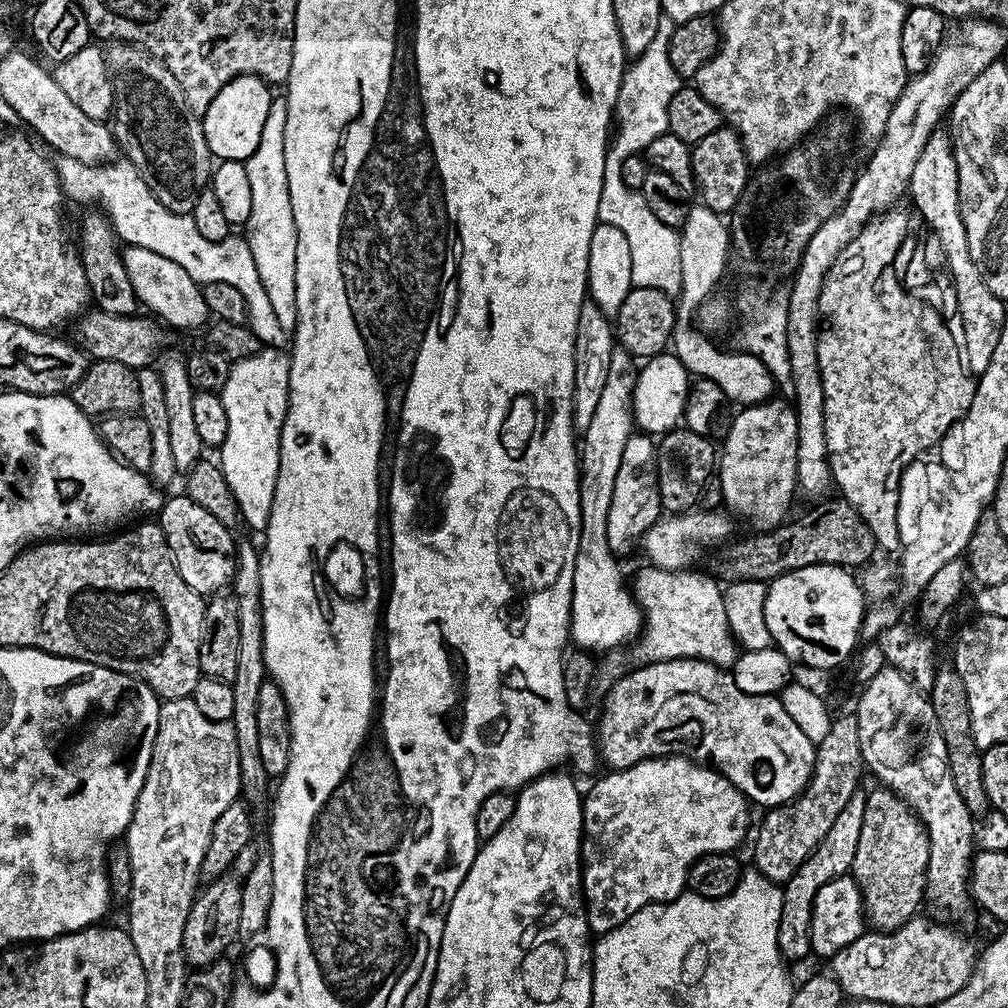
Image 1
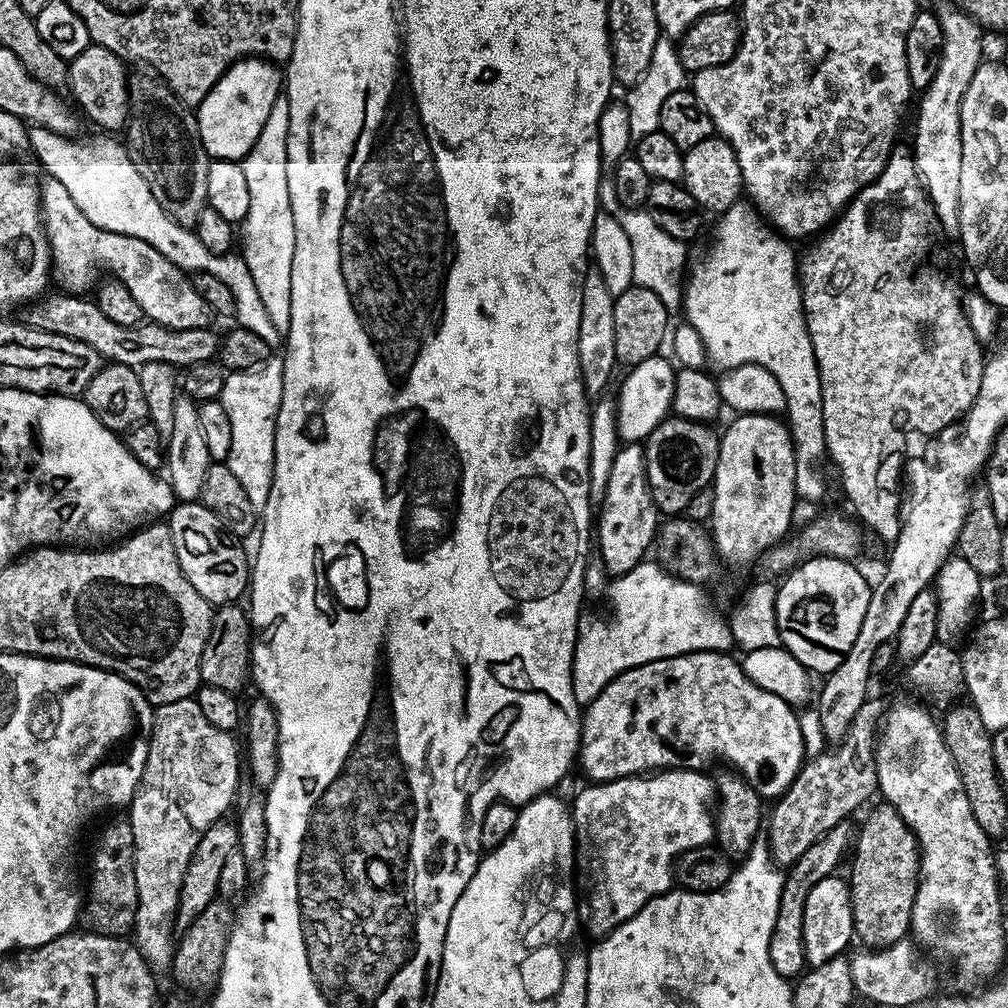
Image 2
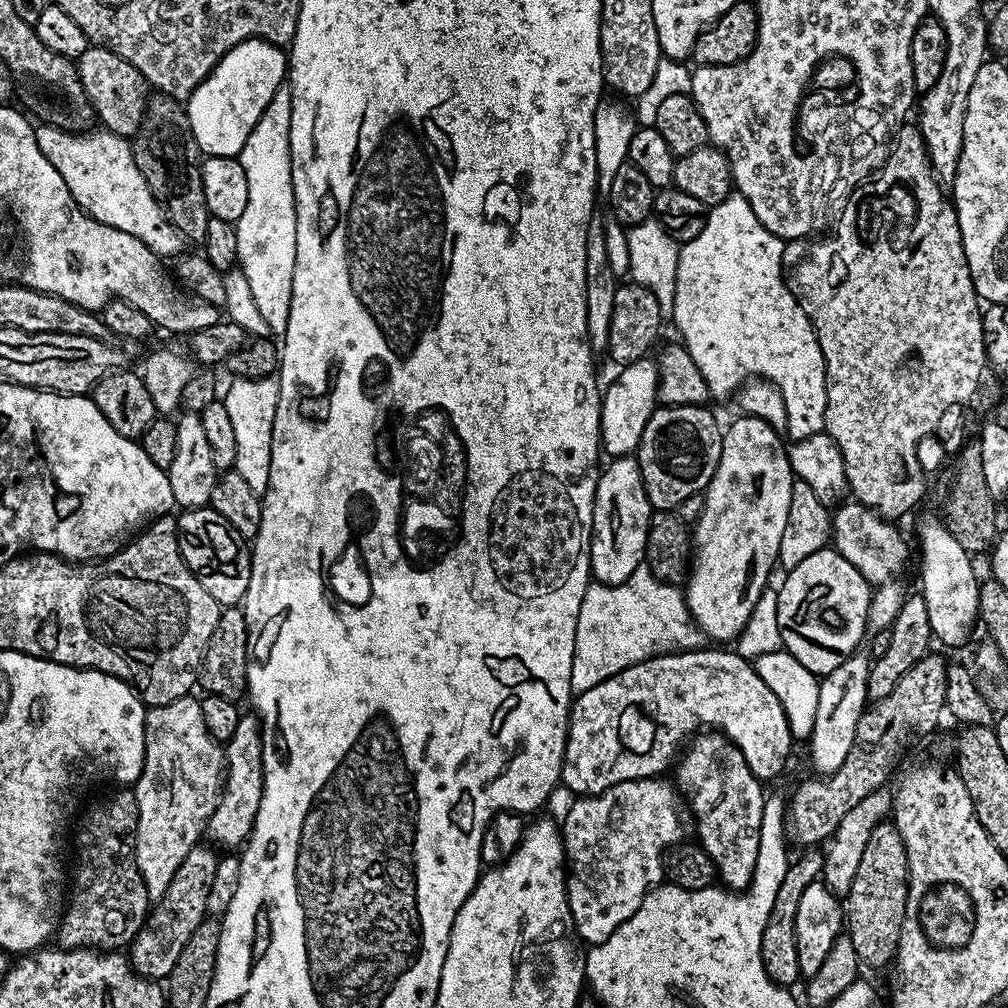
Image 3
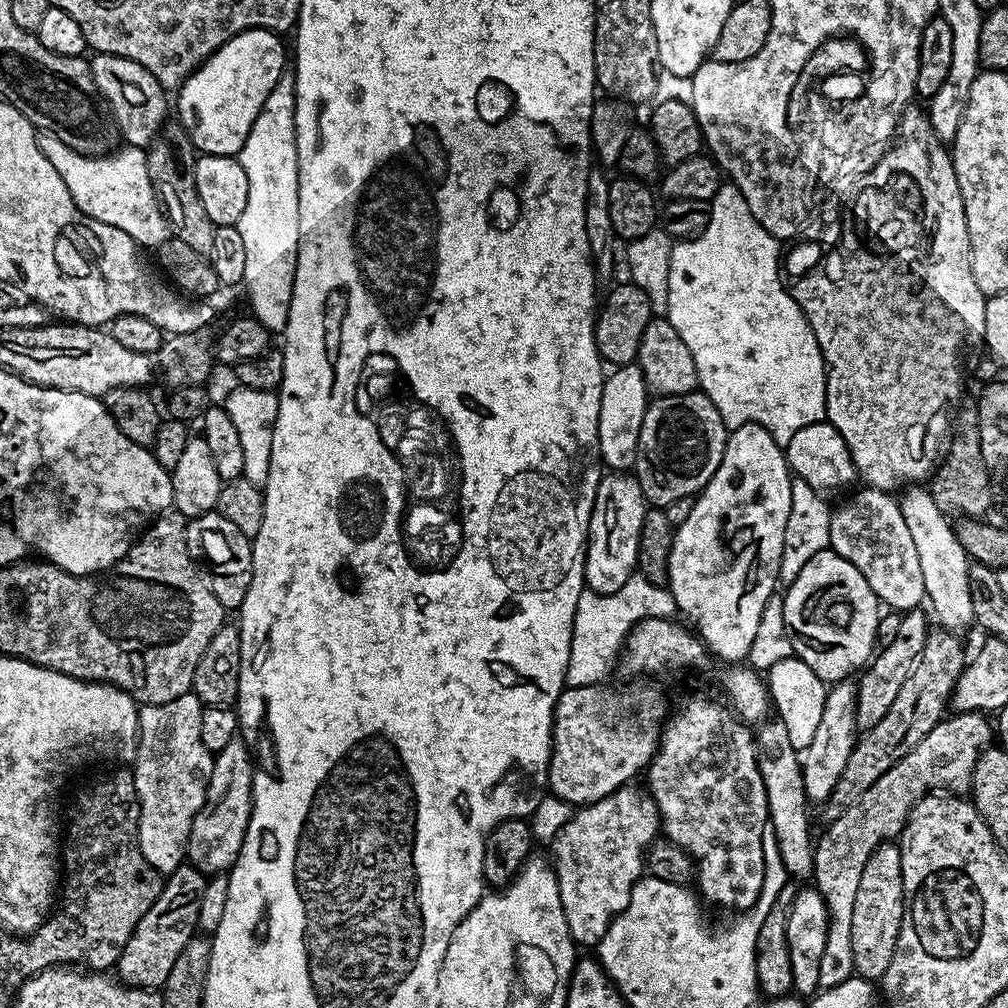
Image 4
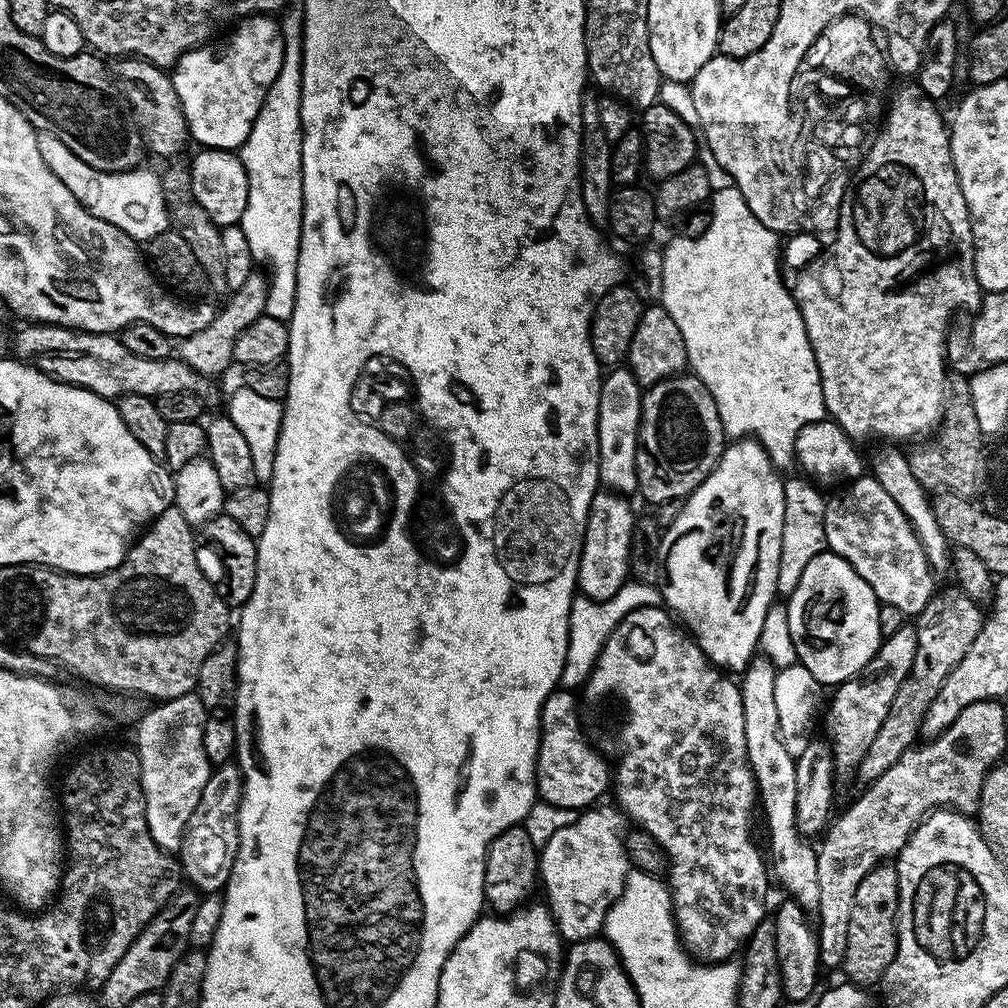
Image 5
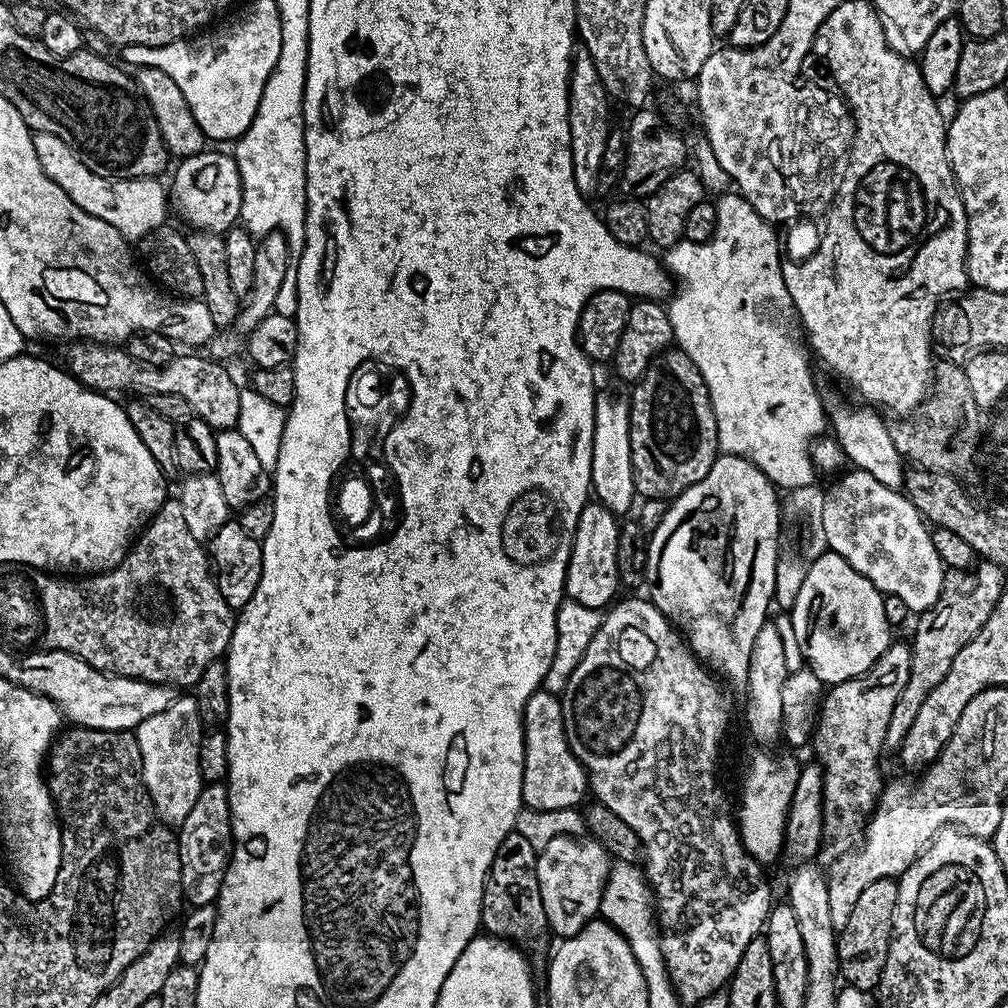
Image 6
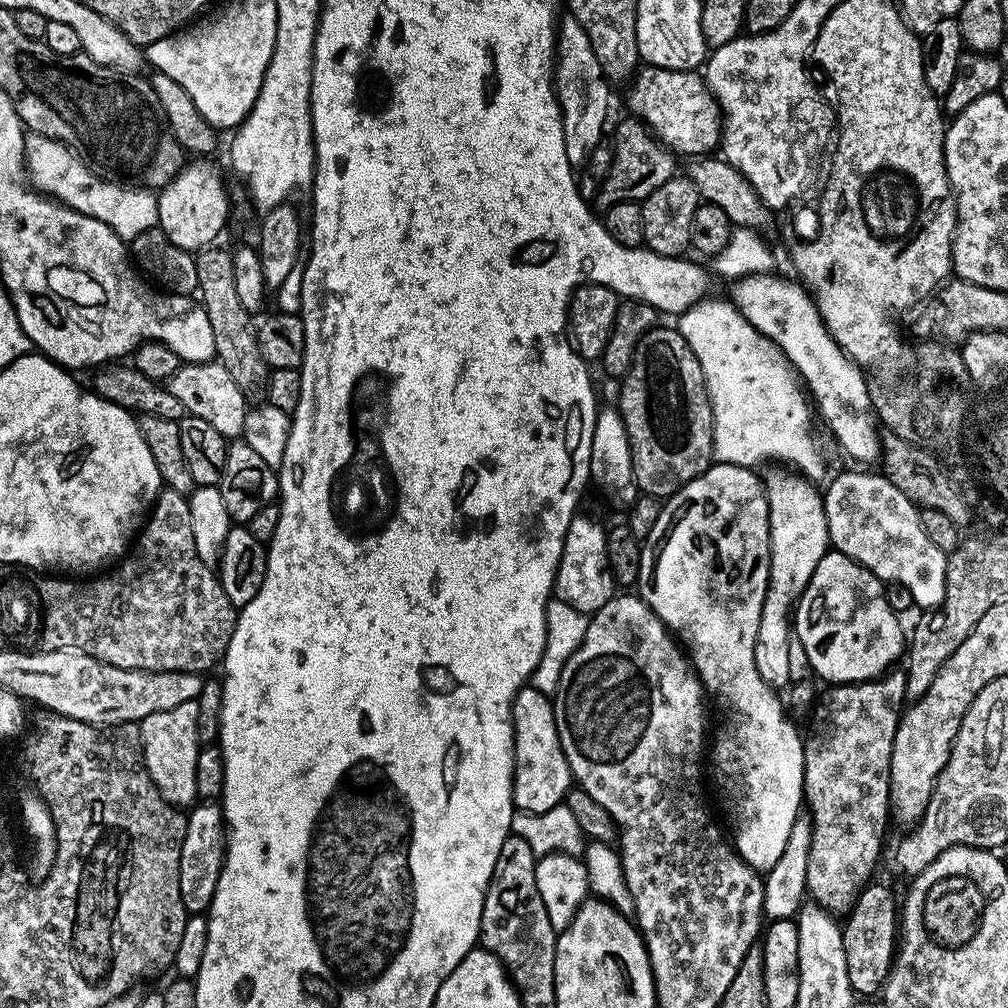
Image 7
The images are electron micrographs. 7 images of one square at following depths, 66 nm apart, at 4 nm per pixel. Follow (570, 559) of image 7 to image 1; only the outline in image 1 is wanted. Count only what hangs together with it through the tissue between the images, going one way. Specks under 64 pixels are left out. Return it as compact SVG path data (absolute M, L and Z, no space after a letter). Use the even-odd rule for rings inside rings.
M633 434L622 450L622 463L618 465L618 478L614 478L614 494L610 502L610 514L606 534L608 549L614 554L628 552L643 541L646 530L661 519L660 491L656 473L656 444L648 434Z

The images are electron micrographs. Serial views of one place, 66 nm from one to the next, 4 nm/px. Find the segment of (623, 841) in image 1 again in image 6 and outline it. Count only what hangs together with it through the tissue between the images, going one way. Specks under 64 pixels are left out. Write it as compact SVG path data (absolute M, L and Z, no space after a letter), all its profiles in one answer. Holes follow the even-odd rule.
M558 836L550 839L546 848L536 858L538 874L538 890L542 894L542 910L546 910L546 918L551 935L556 938L578 934L592 920L597 919L604 893L604 883L608 880L610 857L607 849L593 838L577 838L575 836Z

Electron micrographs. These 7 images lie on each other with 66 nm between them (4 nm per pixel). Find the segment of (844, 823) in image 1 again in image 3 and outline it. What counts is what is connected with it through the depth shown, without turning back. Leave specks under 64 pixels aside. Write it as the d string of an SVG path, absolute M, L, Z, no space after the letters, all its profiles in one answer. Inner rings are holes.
M808 850L805 856L800 856L791 861L786 870L786 878L782 878L782 886L778 886L778 895L774 898L774 906L770 909L770 918L766 918L766 930L762 930L762 966L766 968L766 974L775 984L792 986L795 980L801 979L798 970L798 946L794 942L794 917L798 915L798 901L802 898L802 890L810 886L810 882L821 879L824 870L824 854L820 850Z

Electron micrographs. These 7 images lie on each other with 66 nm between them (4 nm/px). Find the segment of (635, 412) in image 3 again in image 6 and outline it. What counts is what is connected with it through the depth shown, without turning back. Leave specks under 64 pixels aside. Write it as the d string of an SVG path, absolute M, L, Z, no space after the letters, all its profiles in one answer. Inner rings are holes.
M615 387L604 388L596 393L594 402L594 442L592 443L592 486L595 499L605 504L612 512L628 512L638 500L634 486L632 451L630 450L630 410L629 397L615 392Z

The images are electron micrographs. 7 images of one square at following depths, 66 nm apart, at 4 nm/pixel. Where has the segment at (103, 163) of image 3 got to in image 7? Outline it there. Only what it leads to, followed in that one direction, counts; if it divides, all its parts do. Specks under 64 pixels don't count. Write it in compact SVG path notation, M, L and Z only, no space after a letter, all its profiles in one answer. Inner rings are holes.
M32 134L25 139L24 162L31 183L44 195L51 196L52 199L65 204L67 208L78 210L90 218L98 218L98 222L106 222L106 226L110 226L110 230L114 230L114 234L118 234L120 239L125 242L130 242L138 234L142 234L142 230L157 227L158 206L156 205L157 193L155 191L136 186L125 186L123 183L97 176L72 149L66 147L65 144L59 144L49 136Z

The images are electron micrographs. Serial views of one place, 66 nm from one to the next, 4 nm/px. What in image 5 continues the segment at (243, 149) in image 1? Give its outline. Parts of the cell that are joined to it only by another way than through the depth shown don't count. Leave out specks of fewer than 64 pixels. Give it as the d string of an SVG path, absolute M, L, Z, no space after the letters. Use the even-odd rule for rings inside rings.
M271 15L245 16L227 36L228 40L217 39L191 48L170 72L178 102L182 102L186 114L189 137L195 143L197 140L201 149L240 149L254 126L254 118L258 118L268 87L282 70L284 36Z

